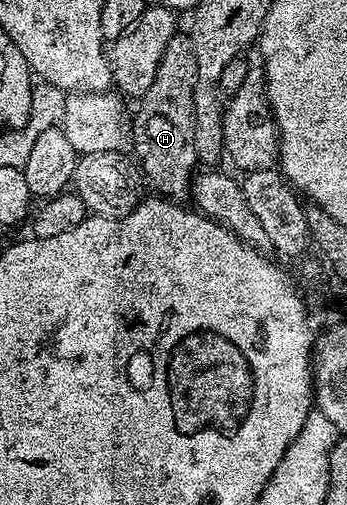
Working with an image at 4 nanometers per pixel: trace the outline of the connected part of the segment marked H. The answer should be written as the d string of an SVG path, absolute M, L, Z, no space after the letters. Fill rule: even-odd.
M176 35L164 47L164 55L156 67L156 79L152 87L137 98L138 110L133 110L131 135L134 137L134 152L141 172L150 180L155 194L172 201L185 202L192 193L192 178L199 164L194 150L194 112L192 91L196 79L196 55L192 55L189 36Z

